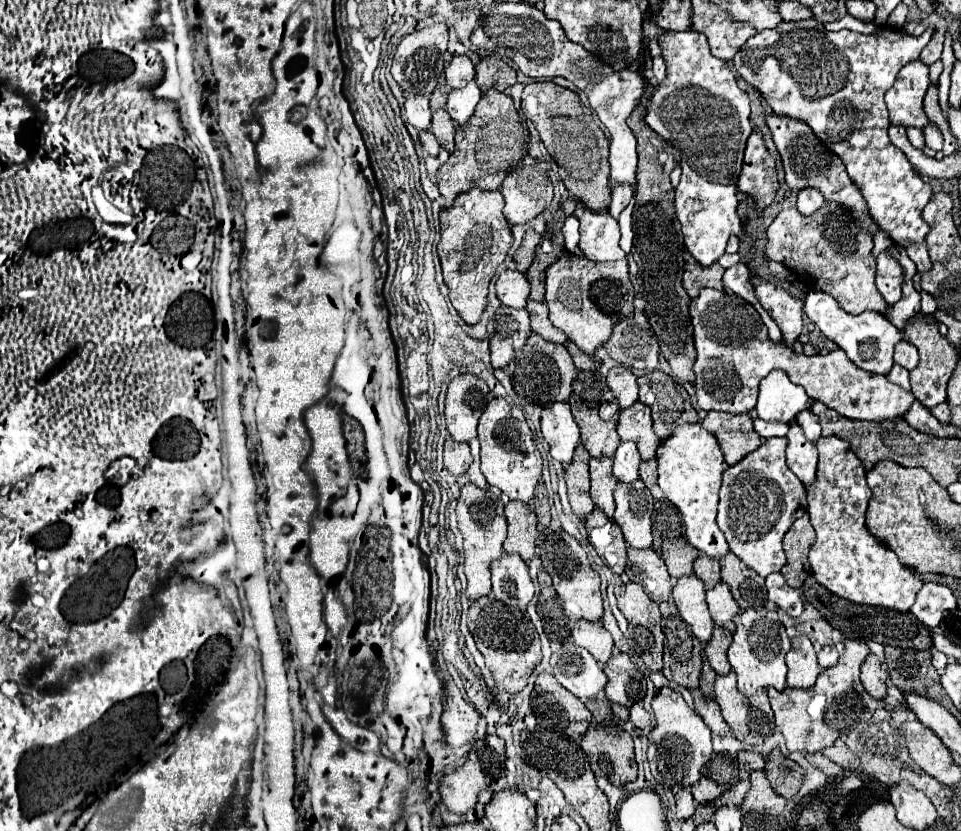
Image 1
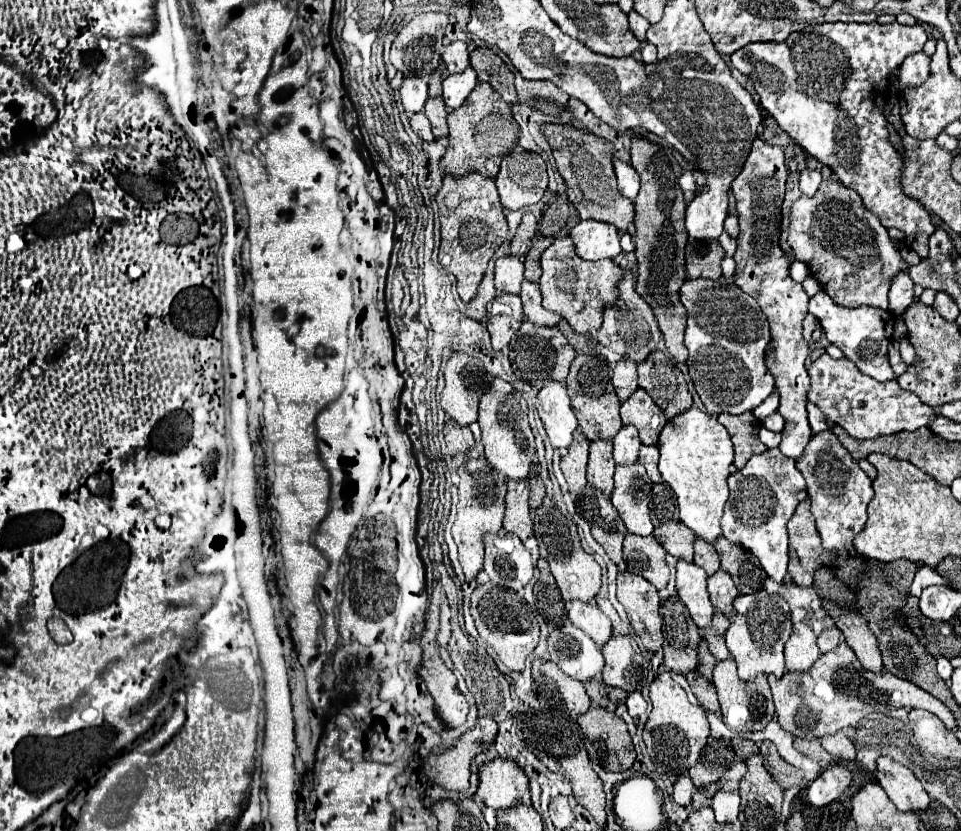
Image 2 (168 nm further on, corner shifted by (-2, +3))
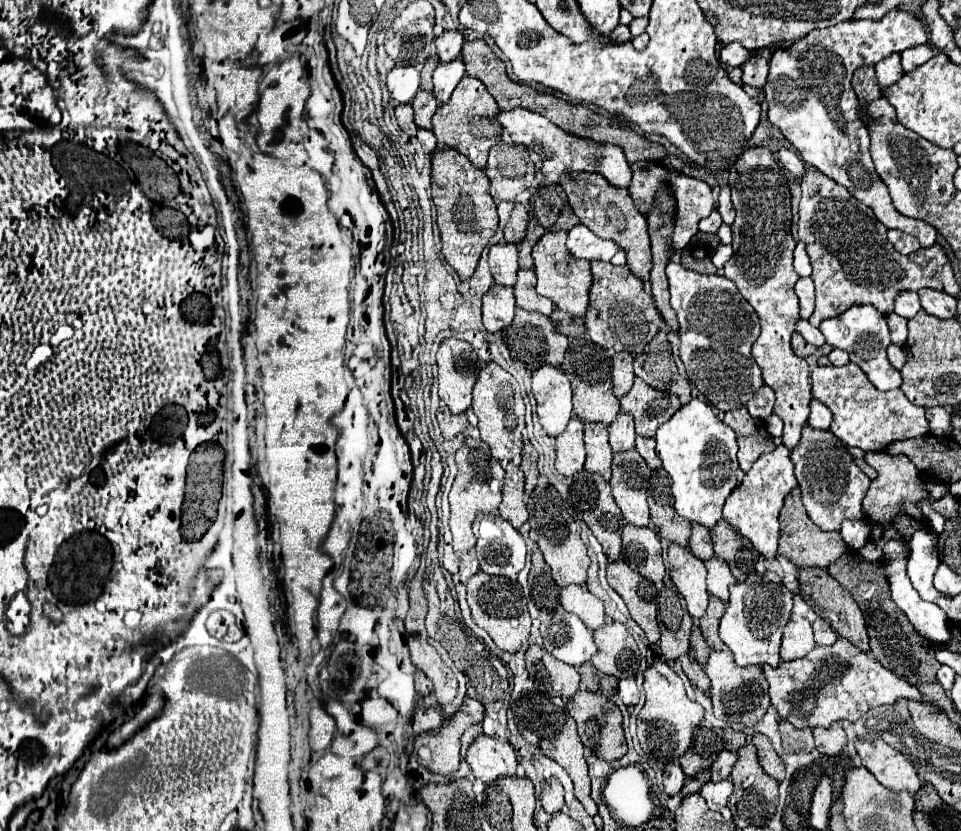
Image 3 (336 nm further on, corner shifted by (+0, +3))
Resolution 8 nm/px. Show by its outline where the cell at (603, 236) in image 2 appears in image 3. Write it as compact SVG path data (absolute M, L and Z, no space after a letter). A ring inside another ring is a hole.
M575 225L569 231L567 237L567 249L571 251L571 255L575 255L577 259L599 259L599 261L609 261L615 253L617 253L617 243L615 241L607 241L597 237L591 229L587 229L585 225Z

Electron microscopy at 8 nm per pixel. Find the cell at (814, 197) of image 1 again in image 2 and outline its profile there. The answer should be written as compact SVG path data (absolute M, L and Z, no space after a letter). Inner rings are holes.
M805 169L803 173L801 173L801 179L799 179L799 187L801 187L801 191L803 191L803 195L807 195L807 197L813 197L815 193L817 193L817 189L819 189L819 183L821 183L821 171L819 169Z

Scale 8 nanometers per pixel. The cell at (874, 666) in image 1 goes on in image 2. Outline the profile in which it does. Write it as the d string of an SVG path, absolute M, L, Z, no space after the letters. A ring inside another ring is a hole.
M823 601L827 613L835 619L835 625L843 631L847 645L855 651L857 659L861 661L861 665L865 665L865 669L873 671L873 673L883 673L883 661L881 661L881 651L877 647L877 639L871 633L871 629L867 627L867 621L849 611L849 609L841 609L831 601Z

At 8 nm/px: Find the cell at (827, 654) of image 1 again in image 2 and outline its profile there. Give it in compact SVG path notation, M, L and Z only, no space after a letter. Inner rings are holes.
M837 627L825 629L825 631L819 635L819 639L817 639L817 645L819 645L821 653L827 653L827 651L837 649L837 645L839 645L839 635L841 635L841 631L839 631Z

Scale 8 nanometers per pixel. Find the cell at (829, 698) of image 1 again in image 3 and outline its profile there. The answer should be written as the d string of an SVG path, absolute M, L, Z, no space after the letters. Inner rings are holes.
M839 637L831 647L815 647L807 657L779 663L777 667L763 665L763 671L765 671L765 679L769 683L771 703L775 705L779 717L799 729L801 727L811 727L811 729L813 727L829 727L833 721L841 721L841 719L857 721L869 709L879 707L879 705L893 705L901 697L921 701L921 693L913 685L909 685L907 681L893 675L875 657L871 657L869 653L863 653L861 649L857 649L843 637Z

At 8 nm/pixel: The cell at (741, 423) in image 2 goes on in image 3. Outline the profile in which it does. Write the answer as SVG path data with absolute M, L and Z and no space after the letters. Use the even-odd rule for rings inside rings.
M745 405L739 409L727 411L723 421L727 421L727 425L737 433L737 443L739 443L737 457L743 471L749 471L763 453L769 453L775 449L775 443L767 433L763 421L753 419Z

